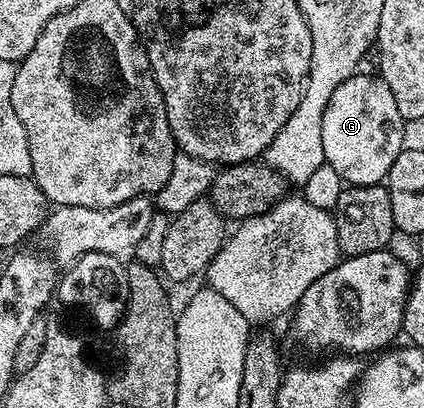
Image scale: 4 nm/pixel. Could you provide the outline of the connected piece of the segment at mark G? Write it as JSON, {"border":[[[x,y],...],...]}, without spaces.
{"border":[[[355,73],[336,93],[332,93],[332,101],[328,101],[328,109],[324,109],[323,143],[325,163],[332,165],[339,173],[343,184],[351,187],[377,187],[390,174],[392,161],[404,149],[407,142],[404,121],[400,117],[400,109],[396,109],[396,101],[392,97],[392,89],[377,74],[362,75]]]}

